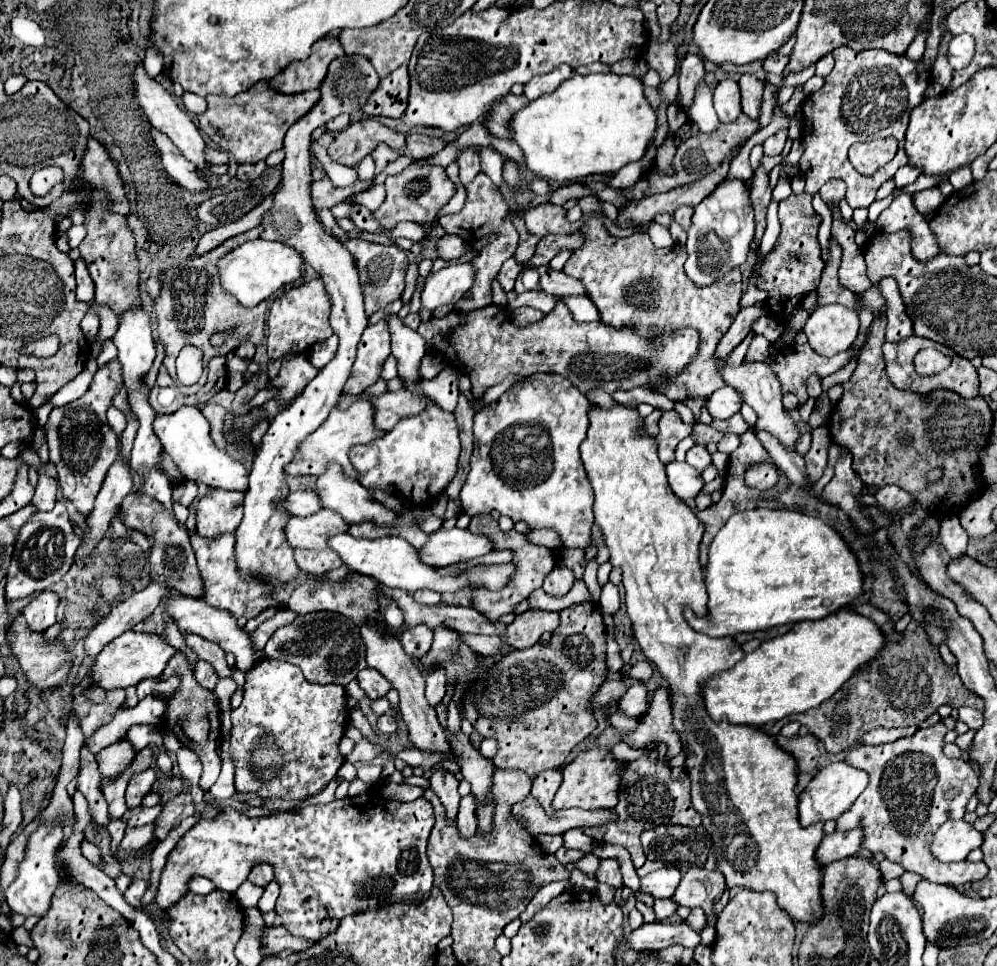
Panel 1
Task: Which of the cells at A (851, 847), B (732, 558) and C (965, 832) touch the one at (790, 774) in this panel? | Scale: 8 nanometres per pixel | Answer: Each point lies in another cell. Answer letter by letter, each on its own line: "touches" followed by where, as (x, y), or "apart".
A: touches (815, 855)
B: touches (702, 615)
C: apart

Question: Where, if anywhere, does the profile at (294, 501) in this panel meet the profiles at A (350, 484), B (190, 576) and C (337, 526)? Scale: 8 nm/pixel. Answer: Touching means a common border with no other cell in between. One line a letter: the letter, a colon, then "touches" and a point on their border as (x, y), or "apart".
A: touches (317, 499)
B: apart
C: touches (306, 516)

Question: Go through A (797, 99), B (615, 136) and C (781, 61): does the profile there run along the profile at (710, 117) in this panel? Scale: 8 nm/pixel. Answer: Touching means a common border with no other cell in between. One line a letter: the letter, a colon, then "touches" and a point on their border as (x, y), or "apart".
A: apart
B: apart
C: apart

